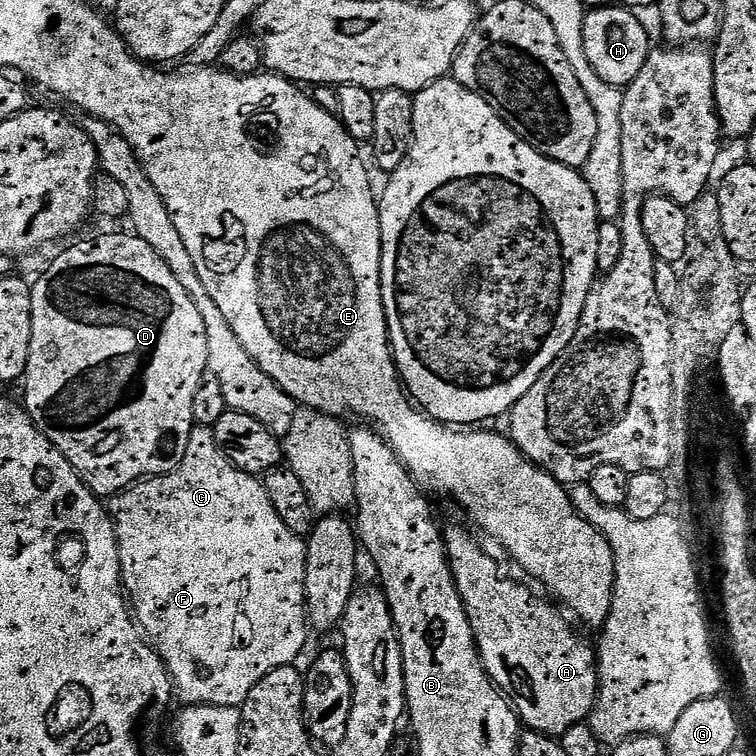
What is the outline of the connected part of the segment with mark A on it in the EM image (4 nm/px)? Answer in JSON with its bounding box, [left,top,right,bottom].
[442,527,598,738]

